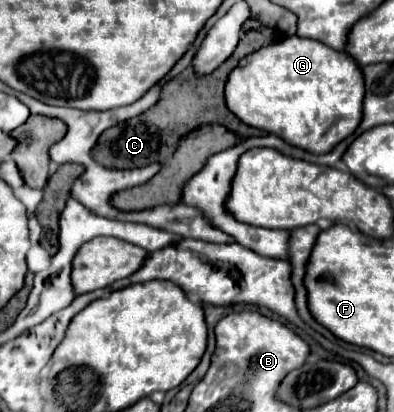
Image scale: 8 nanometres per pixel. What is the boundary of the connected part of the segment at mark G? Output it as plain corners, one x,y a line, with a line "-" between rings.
287,36
281,42
259,48
245,56
229,74
225,82
227,108
247,126
281,136
291,146
311,154
327,154
337,142
351,136
361,120
363,104
363,76
361,68
343,52
327,48
317,40

